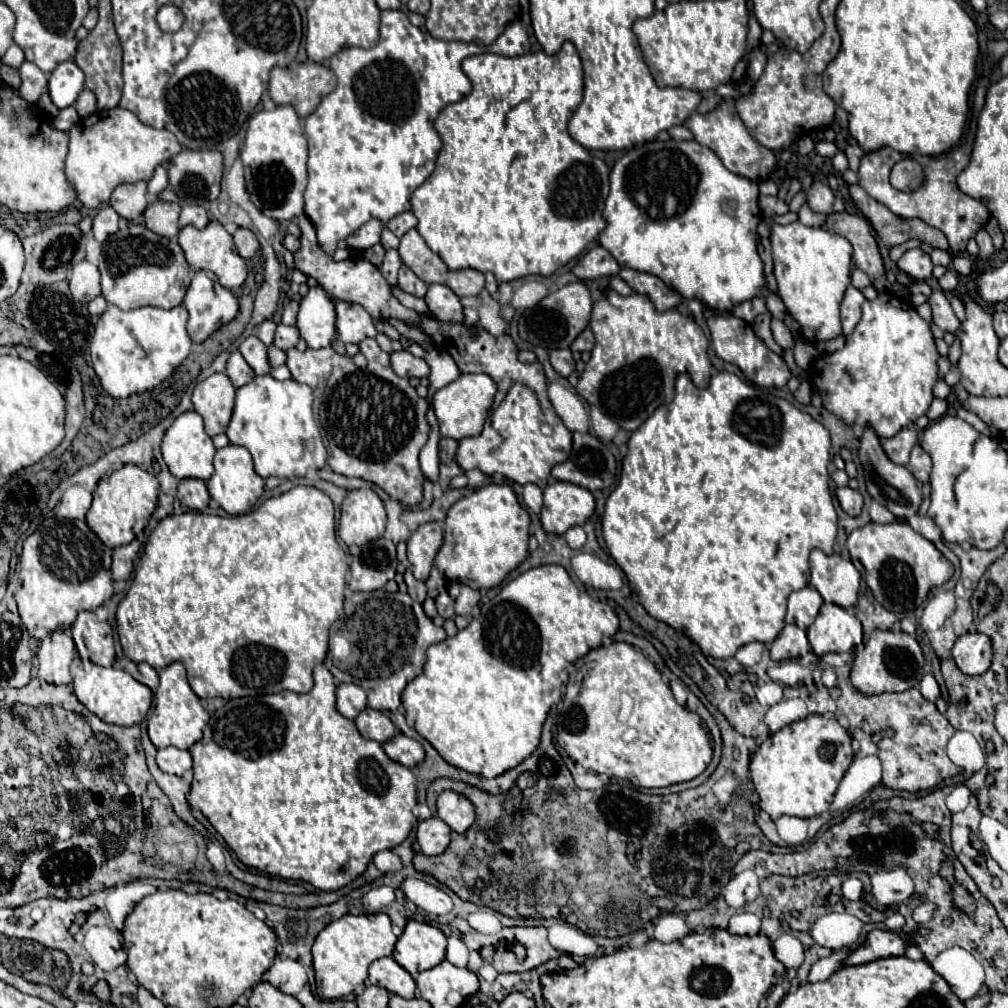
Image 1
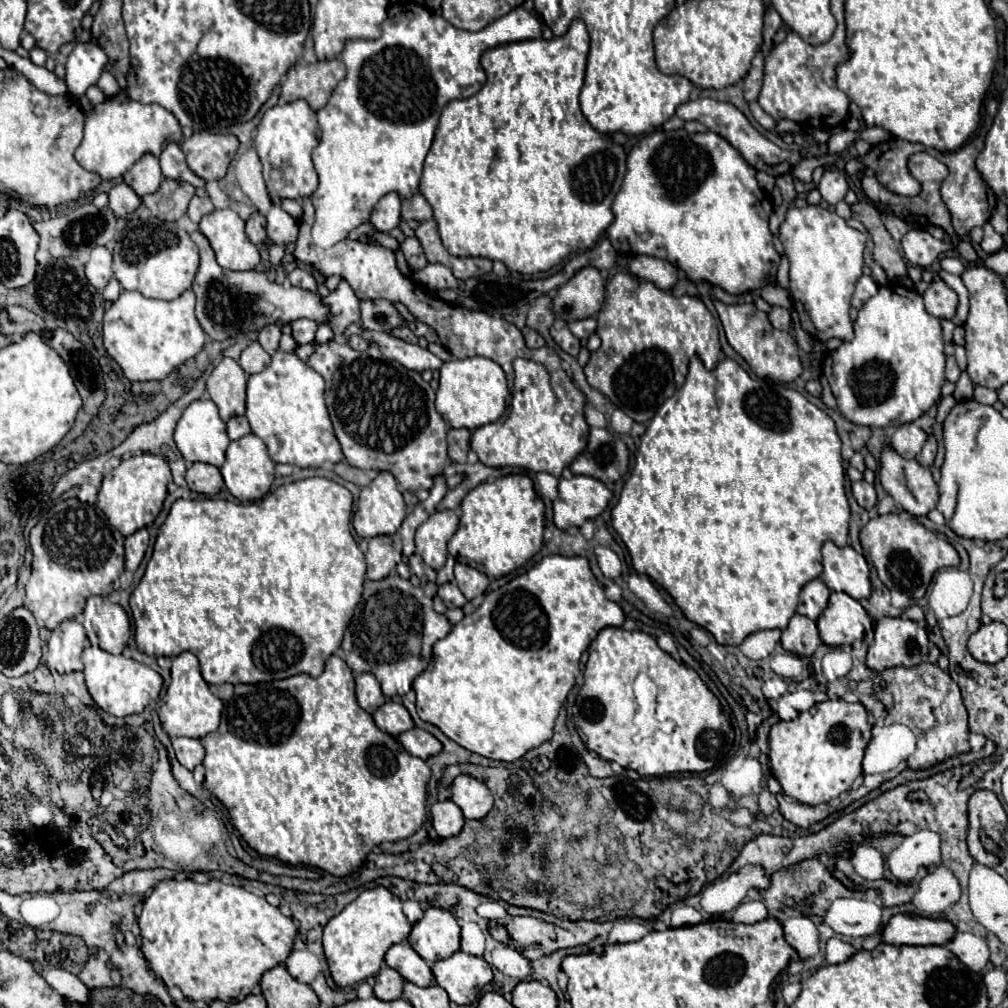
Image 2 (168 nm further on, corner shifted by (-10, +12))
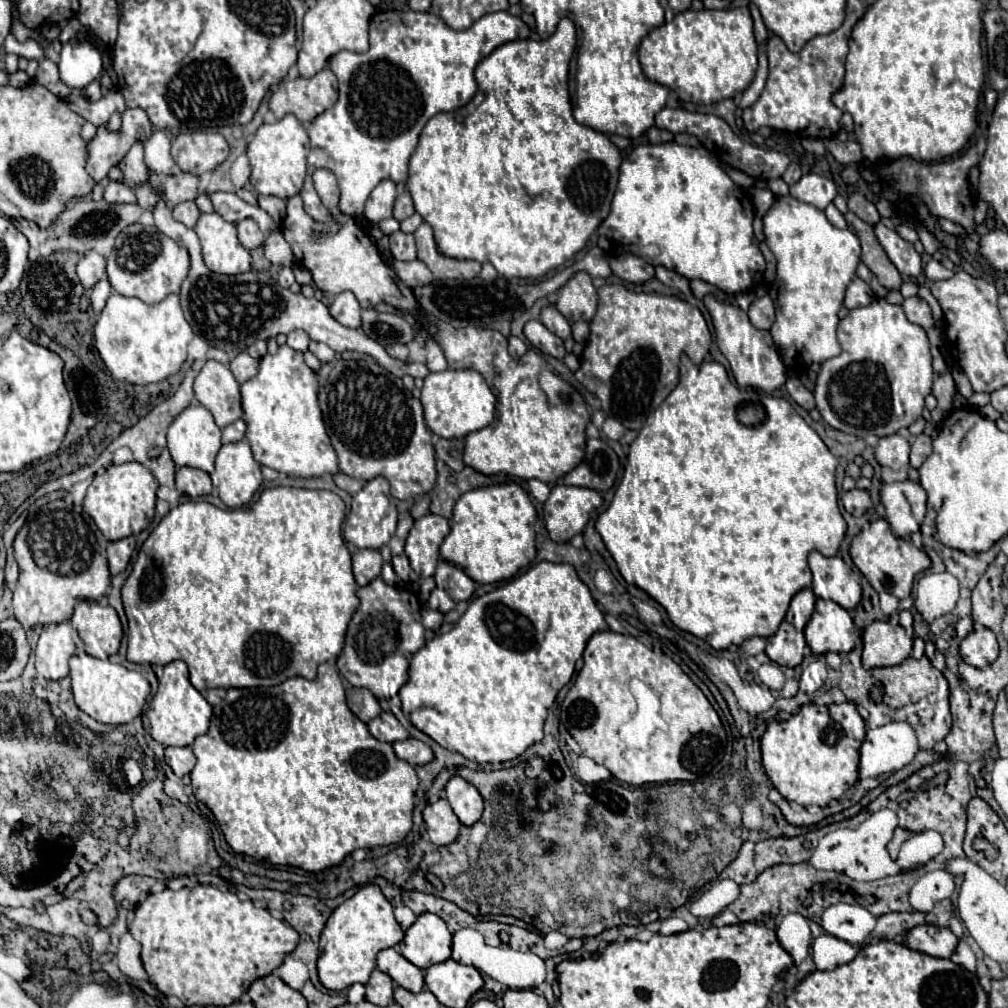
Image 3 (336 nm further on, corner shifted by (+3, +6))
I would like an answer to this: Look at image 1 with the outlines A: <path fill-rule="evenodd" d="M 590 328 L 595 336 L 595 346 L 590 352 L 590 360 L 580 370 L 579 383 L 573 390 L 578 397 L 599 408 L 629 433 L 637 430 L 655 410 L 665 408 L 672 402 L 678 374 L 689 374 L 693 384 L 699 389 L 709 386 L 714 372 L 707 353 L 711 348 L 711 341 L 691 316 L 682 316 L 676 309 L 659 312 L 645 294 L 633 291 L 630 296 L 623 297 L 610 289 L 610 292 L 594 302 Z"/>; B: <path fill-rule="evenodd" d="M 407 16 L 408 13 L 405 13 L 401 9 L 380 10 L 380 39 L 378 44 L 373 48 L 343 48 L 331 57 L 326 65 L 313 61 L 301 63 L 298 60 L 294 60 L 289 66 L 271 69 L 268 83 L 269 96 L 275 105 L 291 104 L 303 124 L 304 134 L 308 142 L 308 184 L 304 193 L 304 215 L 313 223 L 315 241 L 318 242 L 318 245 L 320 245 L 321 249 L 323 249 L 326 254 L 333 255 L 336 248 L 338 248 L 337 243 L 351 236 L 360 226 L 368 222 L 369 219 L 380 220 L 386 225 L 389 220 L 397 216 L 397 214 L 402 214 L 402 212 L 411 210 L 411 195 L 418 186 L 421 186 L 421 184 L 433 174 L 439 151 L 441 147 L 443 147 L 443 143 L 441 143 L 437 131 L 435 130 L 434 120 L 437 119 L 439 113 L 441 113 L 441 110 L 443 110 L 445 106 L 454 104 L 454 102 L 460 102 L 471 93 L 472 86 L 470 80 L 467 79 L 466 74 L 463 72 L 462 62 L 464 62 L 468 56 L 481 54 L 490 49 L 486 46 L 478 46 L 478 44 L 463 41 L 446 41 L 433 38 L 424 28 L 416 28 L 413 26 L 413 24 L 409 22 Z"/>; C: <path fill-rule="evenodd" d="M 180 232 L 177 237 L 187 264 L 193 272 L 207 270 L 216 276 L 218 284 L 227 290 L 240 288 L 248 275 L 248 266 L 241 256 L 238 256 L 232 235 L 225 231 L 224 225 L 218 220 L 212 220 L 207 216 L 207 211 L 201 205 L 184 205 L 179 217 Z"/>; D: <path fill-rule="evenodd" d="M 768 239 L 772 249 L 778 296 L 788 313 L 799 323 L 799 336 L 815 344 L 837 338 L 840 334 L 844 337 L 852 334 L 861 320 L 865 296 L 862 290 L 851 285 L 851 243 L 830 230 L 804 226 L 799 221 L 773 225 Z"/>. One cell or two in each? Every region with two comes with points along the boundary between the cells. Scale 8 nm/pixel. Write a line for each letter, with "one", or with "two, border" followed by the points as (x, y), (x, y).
A: one
B: two, border (327, 64), (336, 76), (336, 85), (302, 121)
C: two, border (209, 220), (202, 228), (185, 225), (180, 229)
D: two, border (850, 284), (845, 289), (839, 305), (839, 321), (842, 333)

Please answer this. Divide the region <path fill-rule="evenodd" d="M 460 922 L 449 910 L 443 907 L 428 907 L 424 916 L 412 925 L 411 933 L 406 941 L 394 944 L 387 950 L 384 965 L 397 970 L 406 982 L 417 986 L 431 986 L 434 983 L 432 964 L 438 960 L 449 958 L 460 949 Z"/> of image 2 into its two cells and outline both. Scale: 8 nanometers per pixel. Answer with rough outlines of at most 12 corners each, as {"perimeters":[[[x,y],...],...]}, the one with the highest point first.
{"perimeters":[[[428,907],[408,944],[433,964],[460,949],[460,922]],[[408,941],[387,950],[384,965],[417,986],[434,983],[432,964]]]}

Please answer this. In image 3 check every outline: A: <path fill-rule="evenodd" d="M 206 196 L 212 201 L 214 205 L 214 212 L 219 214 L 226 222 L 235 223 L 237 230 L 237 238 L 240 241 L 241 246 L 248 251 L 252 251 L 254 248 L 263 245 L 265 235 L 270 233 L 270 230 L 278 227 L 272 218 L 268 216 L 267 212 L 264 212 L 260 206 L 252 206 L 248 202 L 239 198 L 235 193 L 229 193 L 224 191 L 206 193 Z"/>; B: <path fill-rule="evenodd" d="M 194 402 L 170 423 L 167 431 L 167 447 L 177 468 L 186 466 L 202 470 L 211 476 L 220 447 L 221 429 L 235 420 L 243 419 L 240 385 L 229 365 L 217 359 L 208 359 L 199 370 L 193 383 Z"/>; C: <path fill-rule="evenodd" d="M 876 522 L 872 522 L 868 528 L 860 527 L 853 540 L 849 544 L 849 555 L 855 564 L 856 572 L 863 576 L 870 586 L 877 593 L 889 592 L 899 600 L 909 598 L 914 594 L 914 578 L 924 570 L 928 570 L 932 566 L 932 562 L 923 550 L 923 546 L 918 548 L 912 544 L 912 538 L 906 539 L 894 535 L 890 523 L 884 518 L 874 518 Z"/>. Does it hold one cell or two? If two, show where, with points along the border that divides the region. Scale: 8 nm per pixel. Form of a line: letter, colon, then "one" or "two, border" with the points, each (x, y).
A: two, border (235, 223), (239, 219), (249, 217), (265, 234)
B: two, border (196, 403), (198, 402), (203, 405), (221, 428)
C: one

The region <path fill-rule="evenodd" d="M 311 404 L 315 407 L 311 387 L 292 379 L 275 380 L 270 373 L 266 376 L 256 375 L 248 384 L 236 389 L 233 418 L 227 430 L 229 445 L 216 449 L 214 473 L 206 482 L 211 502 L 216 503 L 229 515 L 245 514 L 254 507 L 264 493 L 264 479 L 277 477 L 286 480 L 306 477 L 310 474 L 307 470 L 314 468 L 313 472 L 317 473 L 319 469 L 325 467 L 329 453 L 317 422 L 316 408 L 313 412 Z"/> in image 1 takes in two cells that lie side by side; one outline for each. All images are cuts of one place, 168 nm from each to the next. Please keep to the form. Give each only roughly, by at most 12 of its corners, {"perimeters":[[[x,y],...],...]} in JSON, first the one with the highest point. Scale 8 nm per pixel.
{"perimeters":[[[255,376],[236,389],[230,444],[263,479],[329,457],[311,387]],[[216,449],[211,502],[247,513],[265,489],[248,450]]]}

